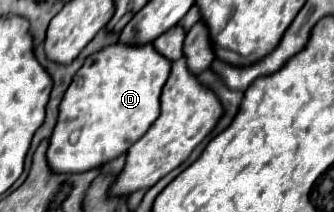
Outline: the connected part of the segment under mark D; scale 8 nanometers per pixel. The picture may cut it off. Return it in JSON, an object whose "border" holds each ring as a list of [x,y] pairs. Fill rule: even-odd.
{"border":[[[110,45],[94,55],[90,55],[84,65],[74,75],[64,99],[60,103],[60,113],[56,127],[50,137],[50,147],[46,153],[52,173],[84,173],[94,167],[100,167],[130,149],[150,125],[160,115],[160,91],[170,75],[170,61],[154,51],[152,45],[128,47],[128,45]]]}

